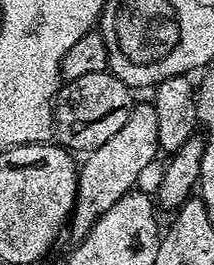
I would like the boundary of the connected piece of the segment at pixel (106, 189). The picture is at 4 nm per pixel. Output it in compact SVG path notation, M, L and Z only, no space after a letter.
M136 102L129 119L113 137L99 148L86 152L84 161L79 167L79 181L77 183L77 197L75 207L71 210L69 231L75 237L82 237L89 233L91 226L108 209L113 209L121 197L125 197L138 184L141 169L145 165L156 162L161 148L157 137L157 113L150 102Z

